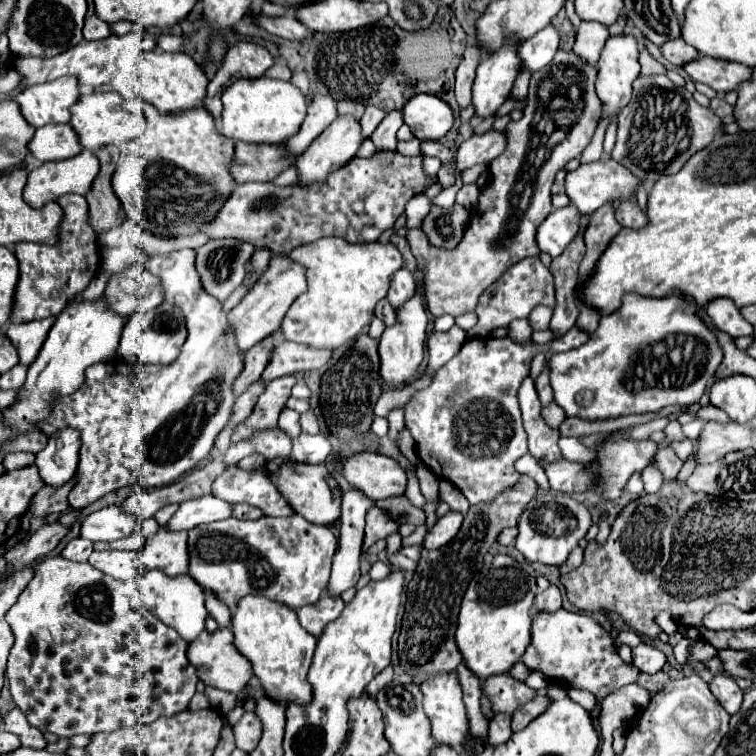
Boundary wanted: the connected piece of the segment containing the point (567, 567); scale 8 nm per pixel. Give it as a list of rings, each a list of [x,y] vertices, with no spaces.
[[[575,547],[575,549],[571,551],[571,557],[559,567],[559,571],[561,571],[561,573],[569,573],[569,571],[577,569],[581,563],[583,563],[583,549],[581,549],[581,547]]]

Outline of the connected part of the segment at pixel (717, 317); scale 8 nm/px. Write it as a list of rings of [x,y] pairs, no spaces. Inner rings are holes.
[[[727,299],[711,301],[711,305],[707,305],[705,311],[711,317],[711,321],[715,323],[715,327],[725,331],[727,335],[731,337],[743,337],[743,335],[751,337],[753,335],[753,325],[743,319],[739,309],[731,305],[731,301]]]

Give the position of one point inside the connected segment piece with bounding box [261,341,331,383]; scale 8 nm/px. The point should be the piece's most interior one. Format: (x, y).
(286, 357)

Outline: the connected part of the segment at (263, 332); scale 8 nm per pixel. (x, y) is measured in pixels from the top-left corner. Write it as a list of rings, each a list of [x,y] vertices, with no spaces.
[[[283,255],[273,257],[267,267],[267,273],[263,273],[259,277],[259,281],[253,285],[253,289],[227,315],[227,321],[229,321],[231,329],[235,331],[237,349],[241,355],[245,355],[253,345],[257,345],[259,341],[263,341],[265,337],[269,337],[281,329],[281,321],[283,321],[287,309],[291,307],[291,301],[295,301],[295,297],[299,297],[299,293],[303,293],[303,289],[307,289],[307,279],[305,279],[303,267],[299,263],[287,261],[287,257],[283,257]]]

